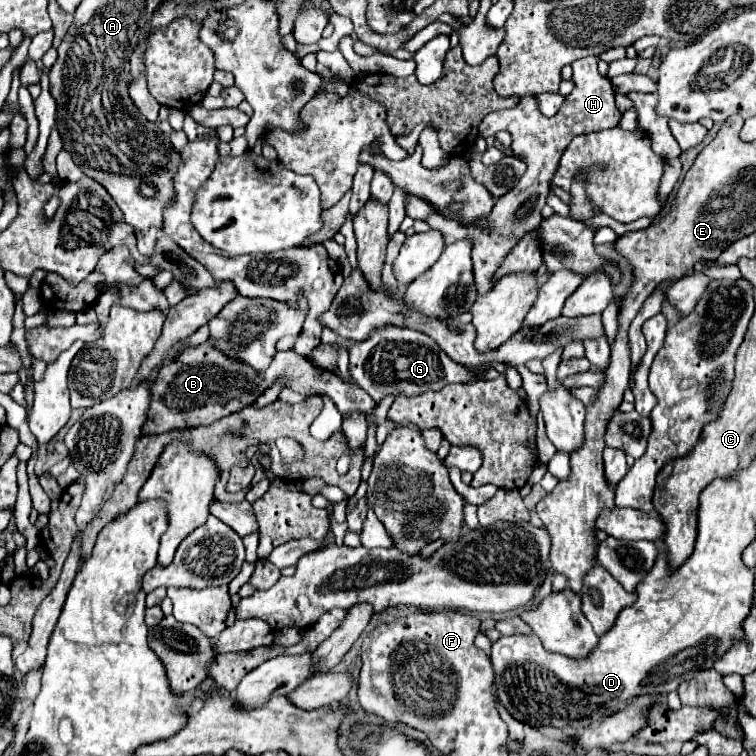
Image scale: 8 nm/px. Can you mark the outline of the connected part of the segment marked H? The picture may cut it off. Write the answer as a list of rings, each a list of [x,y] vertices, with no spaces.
[[[588,56],[580,58],[578,64],[574,62],[575,87],[564,100],[560,112],[556,116],[544,116],[538,108],[536,96],[524,96],[516,108],[500,110],[488,114],[480,124],[480,136],[488,138],[494,136],[498,130],[508,130],[512,134],[512,152],[516,158],[528,164],[526,174],[520,178],[520,182],[498,202],[494,204],[492,212],[484,218],[476,218],[476,224],[472,222],[460,222],[446,216],[430,216],[428,224],[430,228],[440,228],[448,240],[462,240],[472,238],[474,250],[472,250],[472,262],[474,262],[474,280],[476,290],[480,296],[488,294],[492,290],[492,276],[500,268],[500,262],[510,254],[510,250],[530,232],[534,230],[544,218],[542,208],[546,204],[546,196],[550,192],[550,180],[556,172],[556,166],[560,162],[562,152],[570,144],[570,140],[576,134],[588,134],[588,132],[600,132],[618,126],[620,112],[616,110],[615,92],[611,82],[600,76],[598,72],[598,58]]]

